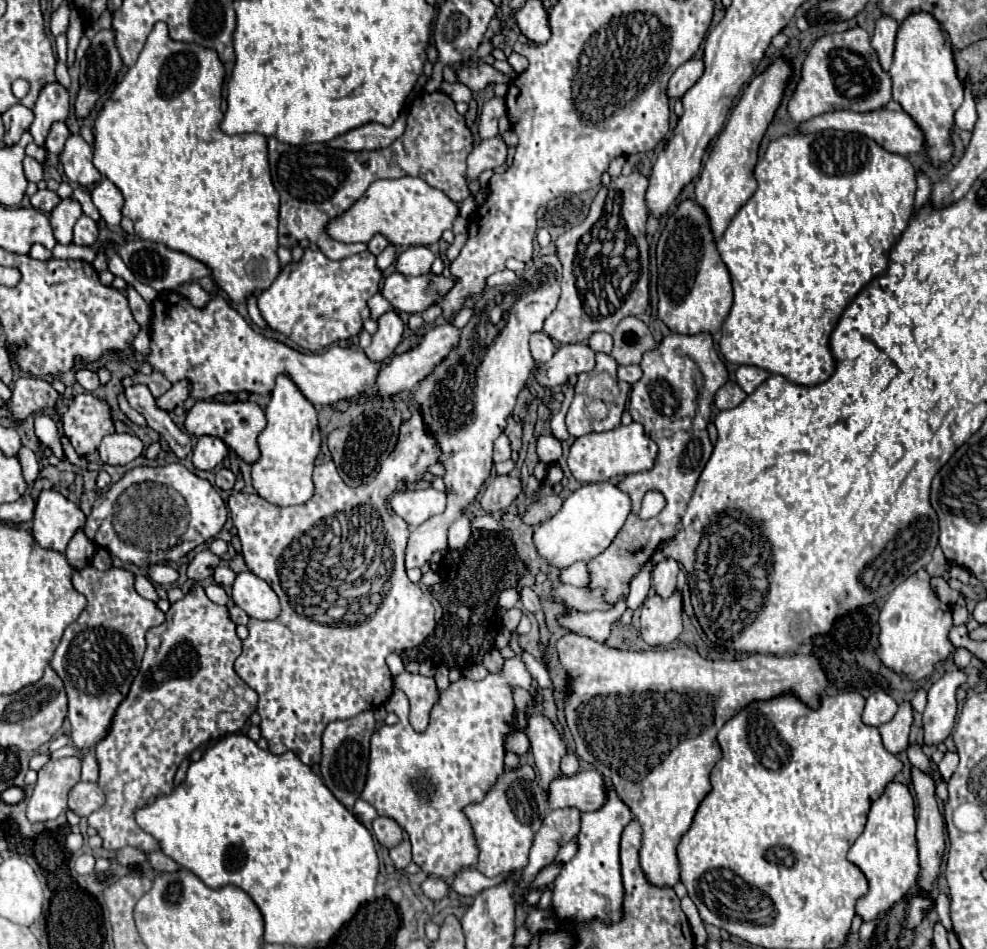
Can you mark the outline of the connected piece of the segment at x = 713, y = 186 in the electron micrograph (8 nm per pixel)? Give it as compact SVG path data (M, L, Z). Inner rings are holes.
M781 59L775 61L765 73L757 75L745 89L741 101L731 111L731 117L729 117L725 129L721 131L721 135L717 137L717 141L711 147L709 159L695 185L695 203L699 203L699 207L703 207L703 213L707 215L707 219L711 223L715 241L719 241L719 237L725 233L729 221L733 219L733 215L743 207L743 203L747 203L747 199L757 189L757 181L753 177L753 167L757 163L759 143L779 107L779 101L783 97L783 89L785 89L785 83L789 81L789 77L791 77L791 67L789 67L789 63L785 63Z

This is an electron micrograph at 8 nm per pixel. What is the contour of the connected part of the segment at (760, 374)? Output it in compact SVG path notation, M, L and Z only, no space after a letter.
M741 365L737 369L737 383L745 393L753 393L767 377L769 377L769 373L765 369L759 369L759 367Z

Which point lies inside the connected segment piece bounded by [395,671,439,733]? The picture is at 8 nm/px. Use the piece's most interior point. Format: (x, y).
(422, 692)

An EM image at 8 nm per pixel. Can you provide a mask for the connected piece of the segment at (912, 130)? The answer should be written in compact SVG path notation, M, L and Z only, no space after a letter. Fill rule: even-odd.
M879 109L879 111L869 111L869 113L855 113L855 111L829 111L823 115L817 115L815 119L809 119L805 123L799 125L799 133L815 133L815 131L825 131L825 129L839 129L839 131L853 131L853 133L861 133L871 137L875 143L879 143L879 147L883 147L889 153L897 153L897 155L911 155L911 153L919 153L923 151L925 139L921 129L917 127L917 123L903 111L887 111L887 109Z

